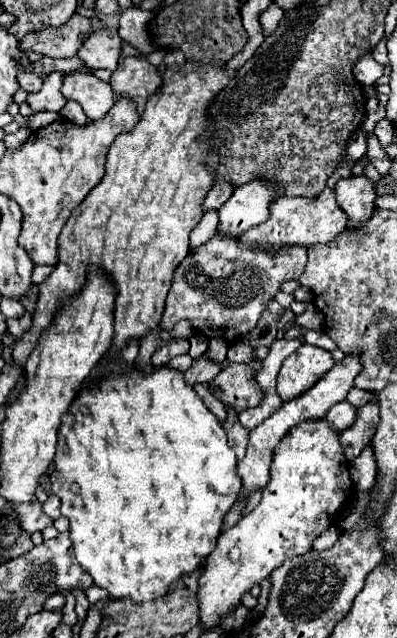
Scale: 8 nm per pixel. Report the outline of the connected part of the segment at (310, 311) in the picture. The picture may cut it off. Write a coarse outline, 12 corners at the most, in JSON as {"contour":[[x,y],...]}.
{"contour":[[313,303],[295,317],[305,329],[323,329],[321,313]]}

